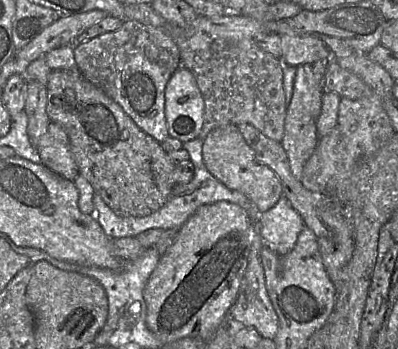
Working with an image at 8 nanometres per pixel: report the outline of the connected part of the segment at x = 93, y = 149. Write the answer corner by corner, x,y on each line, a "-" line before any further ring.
52,70
46,84
46,113
50,122
59,124
67,133
70,149
79,174
92,185
95,193
121,216
142,217
160,209
170,198
175,165
168,153
153,137
142,131
114,100
87,81
78,70

